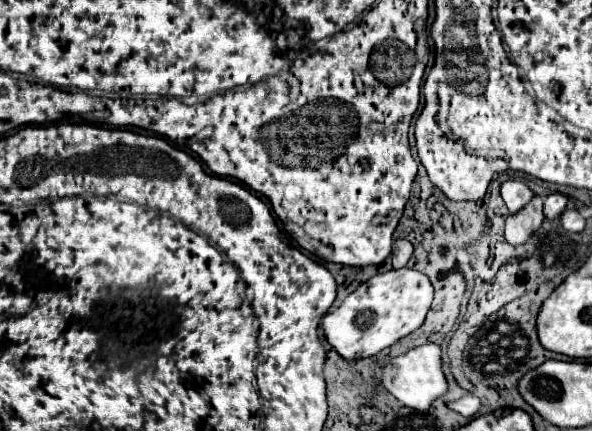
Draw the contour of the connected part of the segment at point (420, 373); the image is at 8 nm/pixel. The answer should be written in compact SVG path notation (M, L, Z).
M427 343L391 359L381 373L381 385L405 407L425 413L431 403L447 391L447 379L441 371L441 347Z

